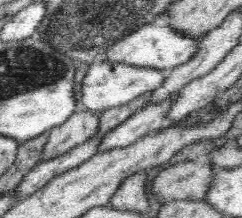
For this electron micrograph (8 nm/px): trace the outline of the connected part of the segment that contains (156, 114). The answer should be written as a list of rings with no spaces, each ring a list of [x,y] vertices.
[[[173,93],[169,99],[156,104],[146,104],[125,123],[121,123],[115,129],[111,129],[109,133],[105,133],[105,137],[101,139],[101,145],[99,145],[99,152],[131,145],[137,139],[165,127],[167,111],[179,97],[178,93]]]

